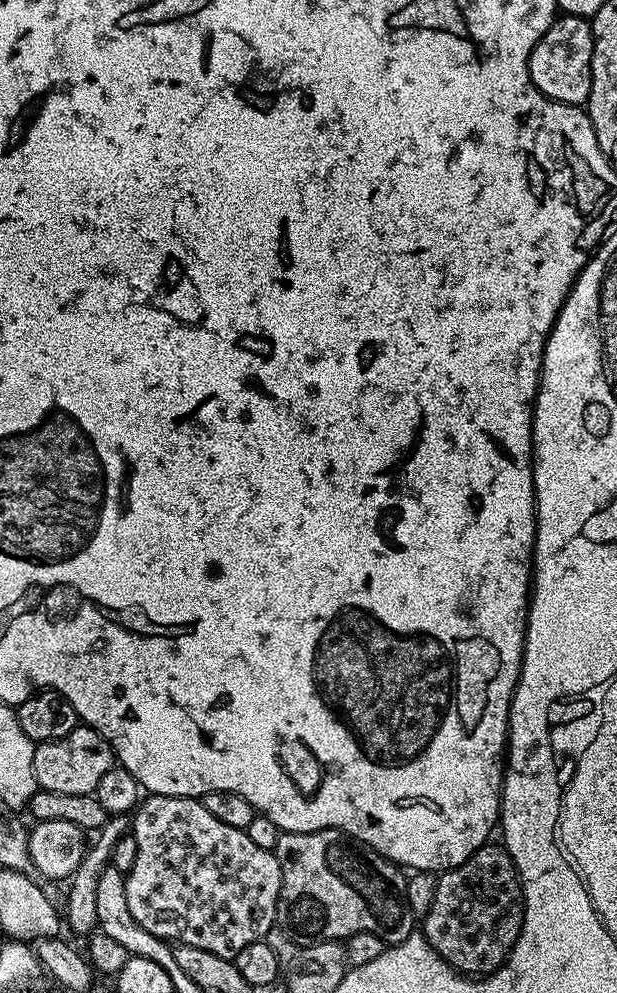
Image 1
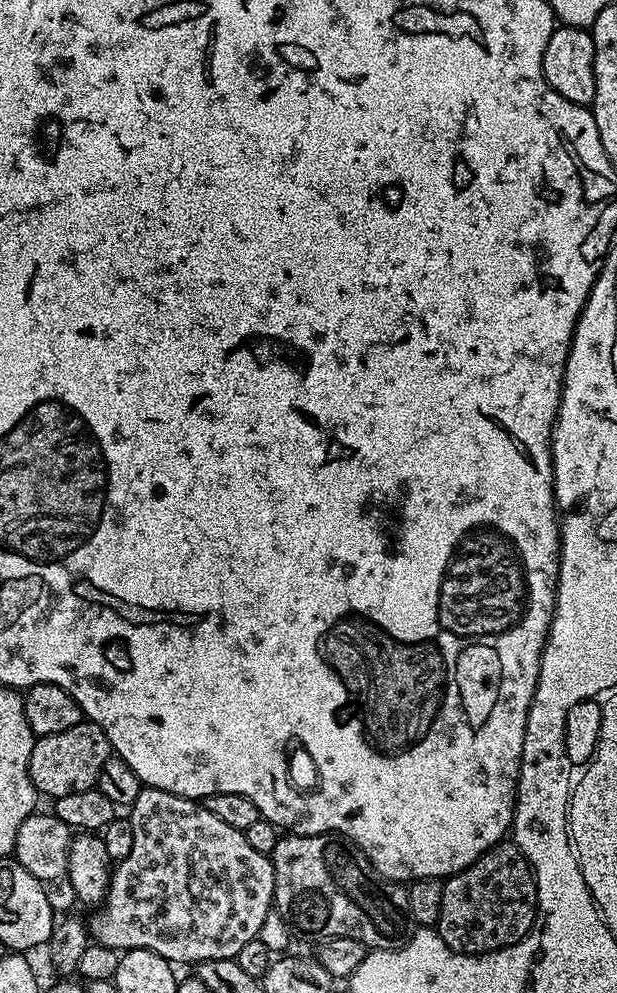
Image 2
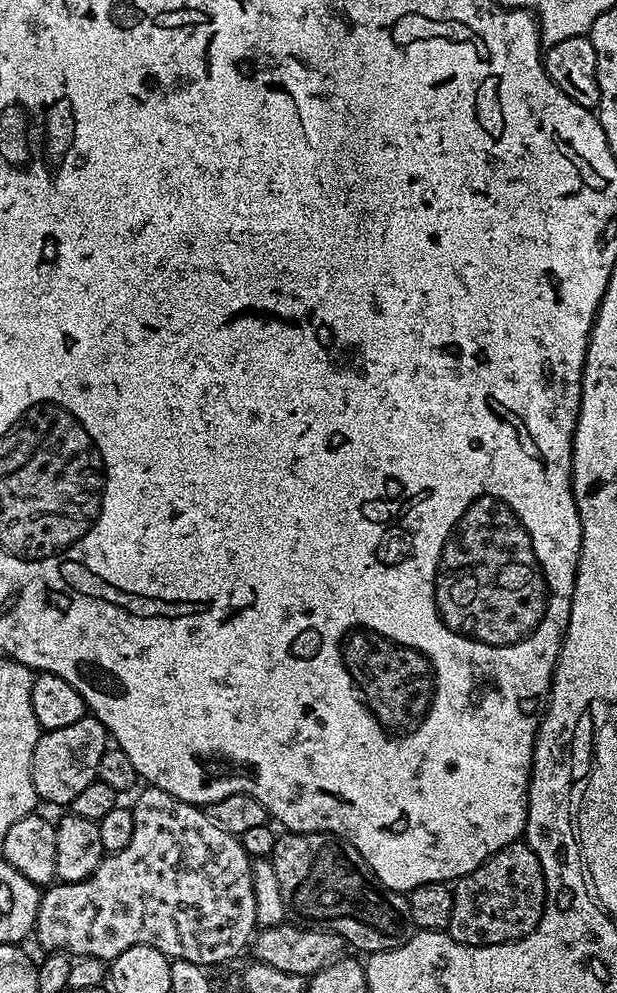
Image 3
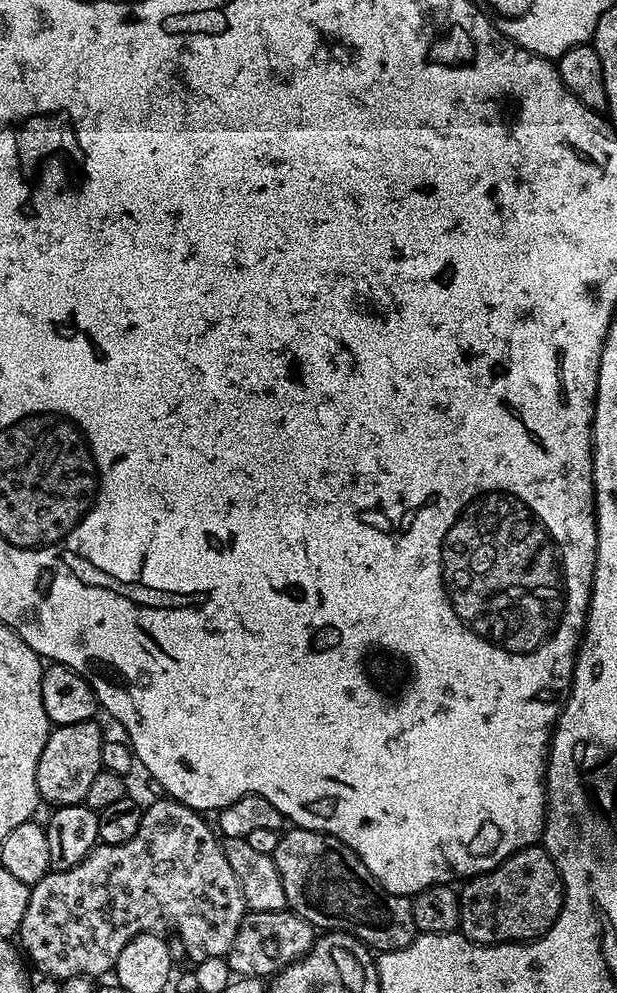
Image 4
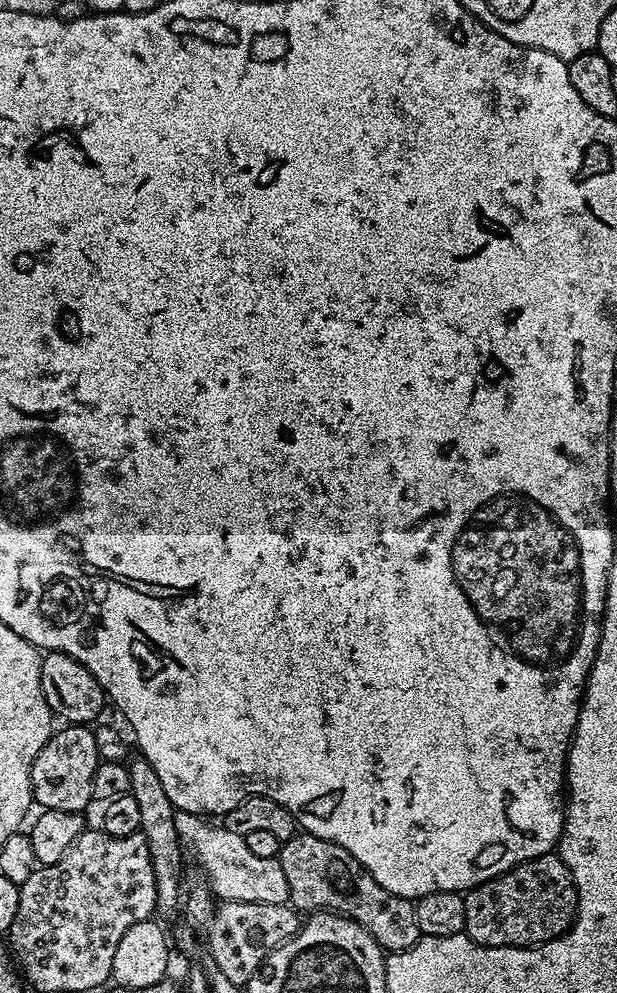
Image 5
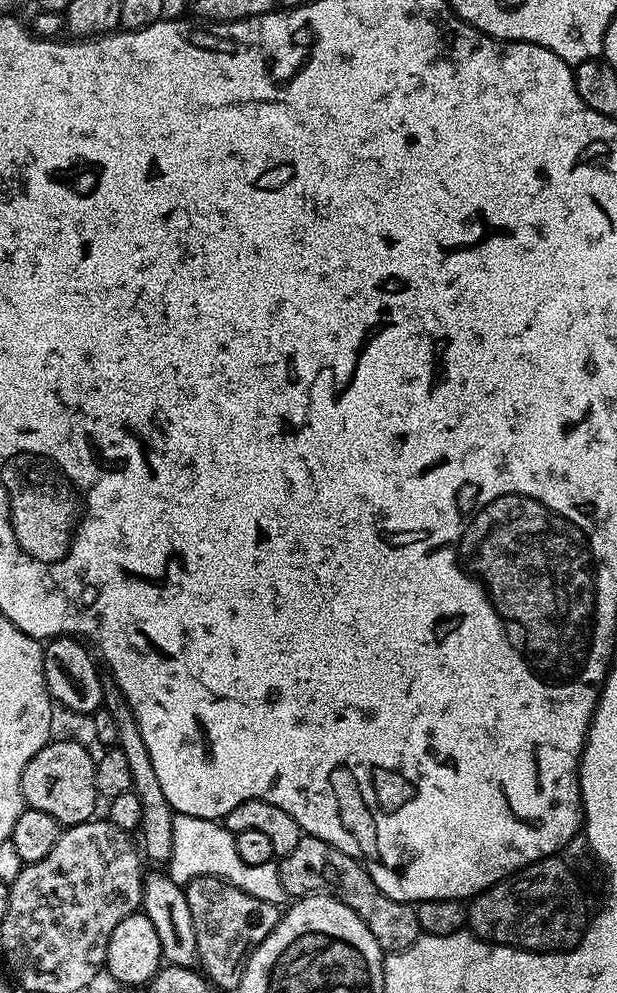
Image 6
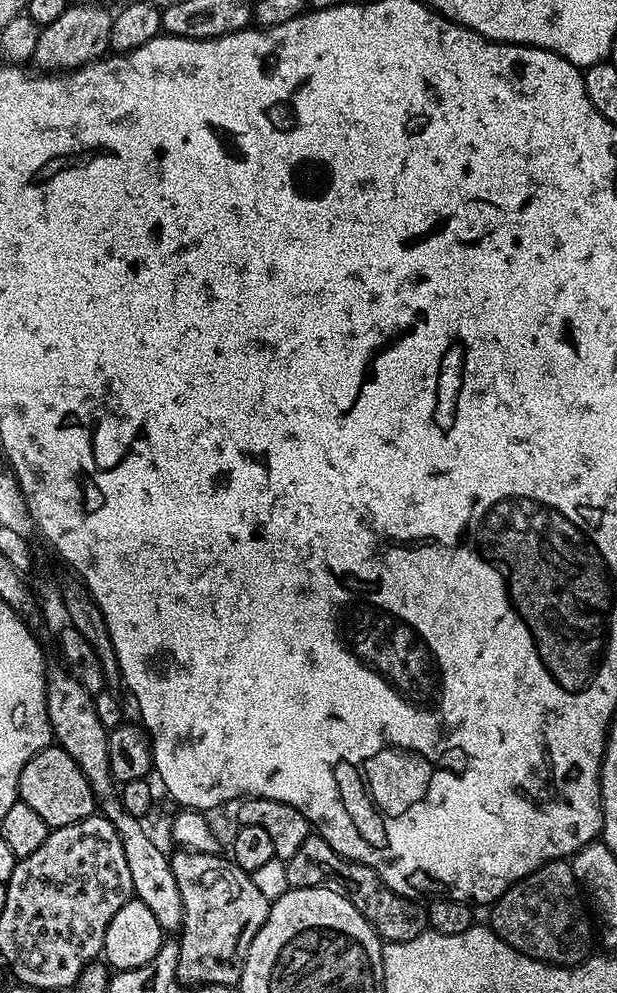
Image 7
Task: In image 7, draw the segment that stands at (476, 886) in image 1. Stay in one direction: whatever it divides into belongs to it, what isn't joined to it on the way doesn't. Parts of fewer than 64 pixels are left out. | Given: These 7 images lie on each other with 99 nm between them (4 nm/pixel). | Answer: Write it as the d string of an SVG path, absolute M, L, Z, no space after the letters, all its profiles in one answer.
M567 859L552 860L512 884L490 905L487 923L502 942L557 968L575 968L593 955L594 924L581 885Z

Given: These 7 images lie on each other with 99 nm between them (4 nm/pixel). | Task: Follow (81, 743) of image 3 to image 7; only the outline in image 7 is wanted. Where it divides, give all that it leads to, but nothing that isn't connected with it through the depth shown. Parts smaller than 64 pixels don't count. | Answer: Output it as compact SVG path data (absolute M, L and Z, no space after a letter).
M59 746L43 748L34 754L34 758L30 758L30 762L26 762L20 775L18 798L26 802L26 806L30 806L30 810L34 810L34 814L38 814L38 818L42 818L49 829L84 820L98 808L98 797L92 791L86 774L82 774L78 762L74 762L74 758L70 758L70 754L66 754L66 750Z

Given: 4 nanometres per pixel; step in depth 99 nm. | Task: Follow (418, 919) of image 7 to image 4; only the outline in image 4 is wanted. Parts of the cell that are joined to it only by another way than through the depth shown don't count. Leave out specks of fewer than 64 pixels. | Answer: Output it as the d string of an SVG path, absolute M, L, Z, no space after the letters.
M292 826L270 855L282 878L287 907L313 928L348 932L377 953L397 952L416 940L412 900L382 887L338 838Z

